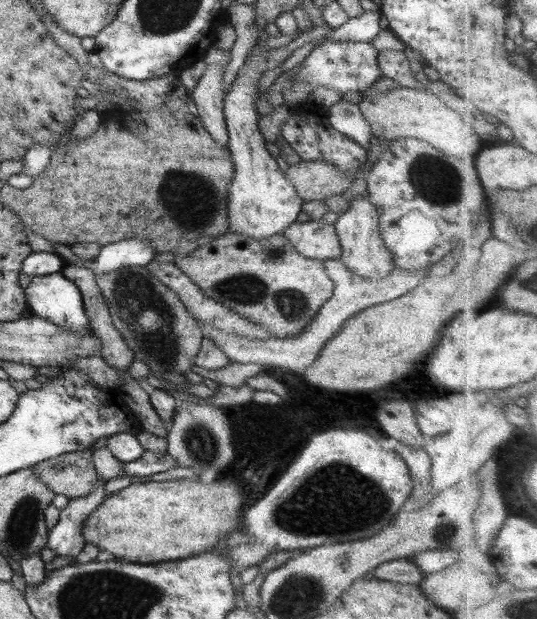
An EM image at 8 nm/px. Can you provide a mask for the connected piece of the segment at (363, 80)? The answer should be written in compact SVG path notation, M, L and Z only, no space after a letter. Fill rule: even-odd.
M323 41L319 47L314 47L311 55L307 57L299 71L294 73L291 83L283 87L282 93L291 88L296 81L305 81L310 84L311 91L315 88L333 88L342 94L354 91L368 90L375 81L379 81L381 74L378 65L377 48L371 43L354 41Z

